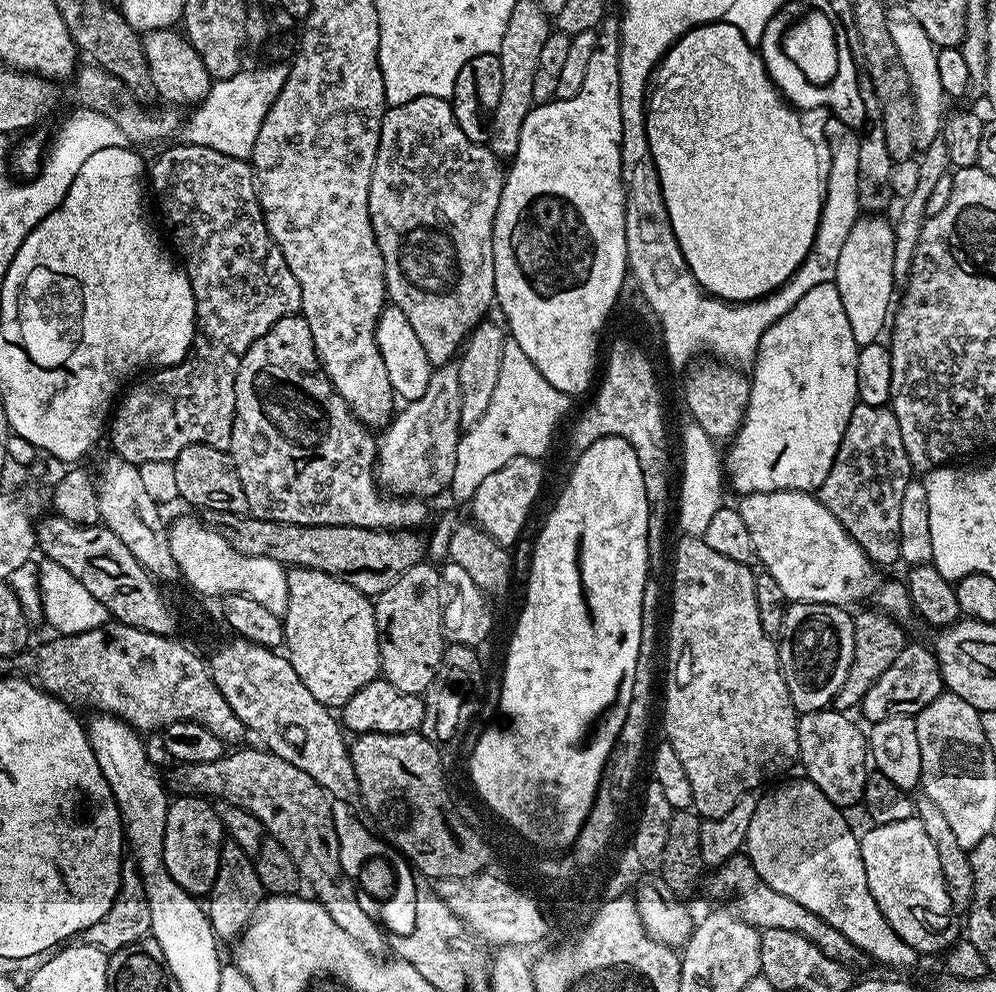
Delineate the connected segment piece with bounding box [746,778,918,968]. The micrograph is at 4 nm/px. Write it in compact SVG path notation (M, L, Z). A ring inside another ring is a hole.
M799 778L800 780L792 780L789 784L777 783L769 796L760 796L756 801L756 809L754 810L754 818L750 818L750 830L746 837L746 855L748 861L754 866L756 873L763 878L770 887L778 890L778 894L786 894L786 898L794 898L794 902L798 902L798 906L806 906L806 910L810 910L818 918L822 918L830 926L834 926L834 930L838 930L838 934L846 934L846 938L850 938L850 942L854 942L854 946L863 952L869 961L877 960L880 964L885 964L888 968L912 968L918 960L918 953L910 946L906 946L906 942L902 942L902 938L898 938L898 934L894 934L894 930L890 926L890 922L886 922L886 918L882 914L882 910L878 910L878 902L874 898L874 894L870 894L870 886L866 882L866 866L862 866L862 854L860 853L860 836L852 833L852 828L848 825L848 820L841 809L834 806L834 802L830 802L830 798L826 798L826 794L822 794L822 790L818 790L818 786L814 786L814 782L807 778Z

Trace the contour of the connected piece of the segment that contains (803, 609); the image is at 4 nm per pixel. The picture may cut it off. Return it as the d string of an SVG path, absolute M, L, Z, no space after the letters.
M789 603L786 618L782 618L778 651L780 669L797 713L819 712L821 708L829 707L835 701L842 682L846 682L846 674L854 658L854 630L856 629L853 613L850 614L848 611L847 607L839 604Z

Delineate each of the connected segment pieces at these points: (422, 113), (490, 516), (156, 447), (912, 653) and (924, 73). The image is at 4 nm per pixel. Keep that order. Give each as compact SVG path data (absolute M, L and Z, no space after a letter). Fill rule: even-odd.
M438 97L414 98L405 105L394 105L385 111L378 142L378 154L374 162L374 174L370 178L370 198L368 199L370 222L374 230L374 238L378 242L378 250L382 252L384 281L388 287L387 299L398 310L402 310L402 314L406 314L406 322L410 322L414 334L418 334L418 342L422 342L422 350L426 350L426 358L433 366L449 363L461 351L469 332L489 315L488 307L493 307L496 287L494 286L492 239L494 238L494 218L504 189L505 175L501 161L497 160L487 144L475 144L470 142L470 138L466 138L466 134L462 134L462 126L458 126L454 118L454 110L448 100Z
M525 456L514 458L514 462L506 462L502 470L494 470L494 474L489 474L472 496L471 519L499 544L512 546L519 538L520 531L532 512L532 503L539 498L540 487L544 484L544 468L540 464L543 463L539 459L531 460Z
M176 142L168 147L172 146L153 164L151 161L150 192L156 195L164 228L172 239L171 247L180 251L178 258L192 287L196 303L196 333L182 363L149 373L148 378L119 399L111 415L108 424L111 451L136 467L146 462L173 462L182 450L196 444L224 451L231 449L240 360L248 347L266 334L274 322L297 315L302 298L298 278L290 274L290 266L286 266L282 250L278 250L268 236L251 163L227 157L204 146Z
M909 643L894 658L894 663L882 678L870 686L870 690L864 696L862 711L868 722L885 720L888 716L910 716L916 717L934 698L938 698L945 691L944 679L940 673L940 664L936 661L935 651L931 647L923 648L920 644Z
M911 18L904 20L889 19L890 38L894 38L894 46L898 49L898 58L902 58L902 67L906 70L906 78L910 82L910 90L914 98L914 118L916 119L917 145L927 146L934 142L942 132L946 111L946 97L942 90L942 81L938 74L938 49L936 43Z

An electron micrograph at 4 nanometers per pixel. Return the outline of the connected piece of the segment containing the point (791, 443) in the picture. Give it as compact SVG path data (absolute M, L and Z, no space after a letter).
M835 283L807 290L792 309L769 326L762 334L750 368L752 389L744 421L727 445L728 456L726 452L722 460L731 491L733 488L737 494L770 491L812 494L820 489L822 482L826 482L826 474L830 474L830 466L834 466L842 434L846 434L846 422L850 422L850 414L858 402L859 353Z

